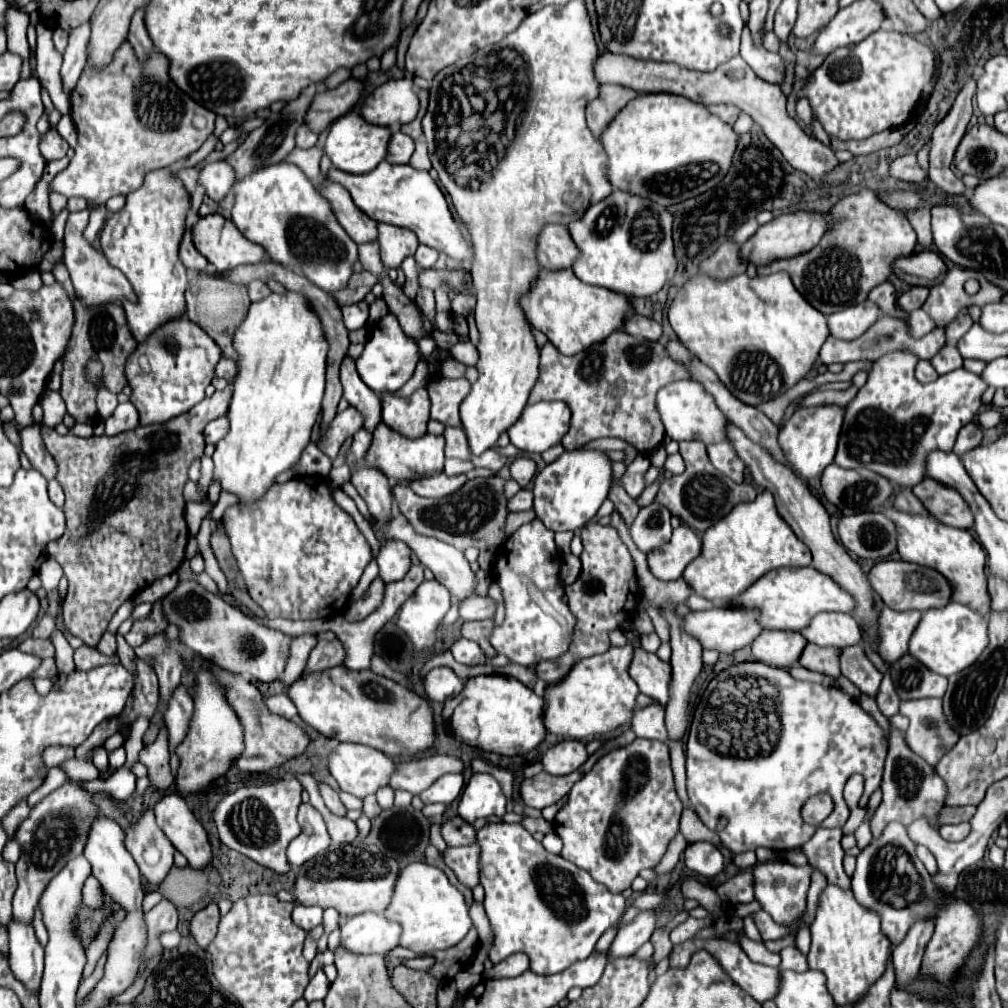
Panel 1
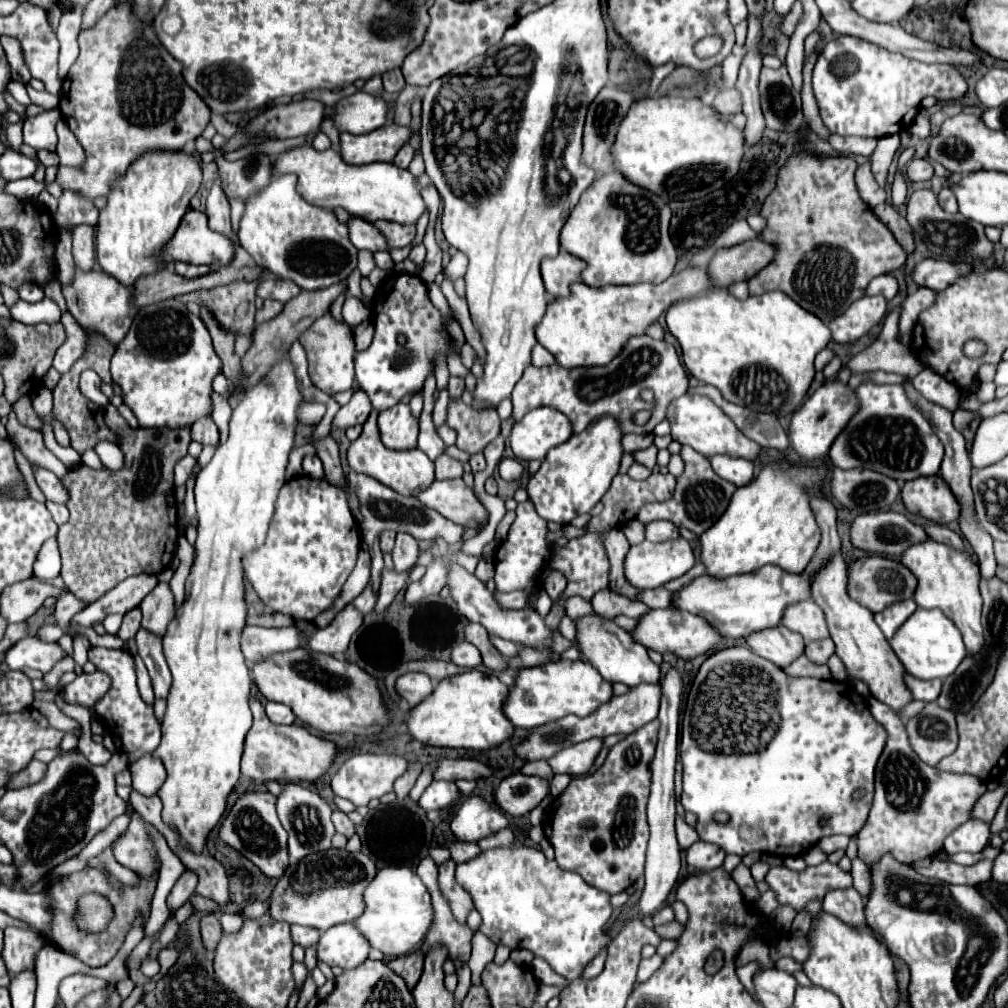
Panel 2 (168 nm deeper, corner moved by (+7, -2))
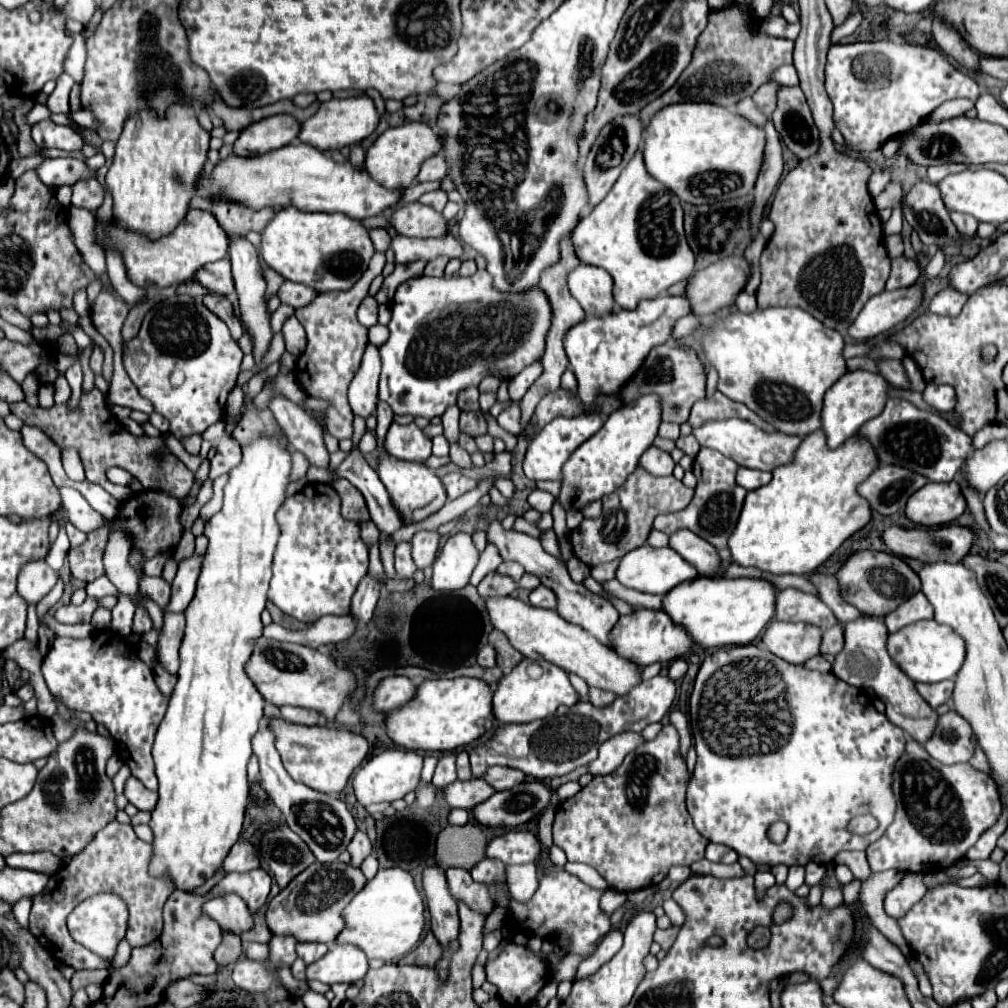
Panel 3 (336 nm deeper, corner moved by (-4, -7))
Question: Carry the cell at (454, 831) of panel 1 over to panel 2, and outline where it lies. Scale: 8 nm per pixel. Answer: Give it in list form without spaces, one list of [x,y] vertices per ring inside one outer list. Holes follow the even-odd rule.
[[[455,840],[455,842],[447,844],[447,850],[451,852],[451,858],[453,858],[457,864],[459,864],[459,862],[467,862],[467,860],[479,856],[479,852],[481,852],[481,848],[479,848],[477,844],[467,844],[467,842],[463,842],[463,840]]]

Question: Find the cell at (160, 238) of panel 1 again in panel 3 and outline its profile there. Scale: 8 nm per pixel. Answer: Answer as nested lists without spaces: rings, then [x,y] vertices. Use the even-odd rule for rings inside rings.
[[[190,105],[170,109],[166,119],[158,119],[154,113],[130,117],[106,175],[114,201],[116,225],[124,231],[144,235],[150,241],[170,235],[186,217],[190,201],[198,193],[198,181],[206,171],[208,149],[210,135],[200,127]]]

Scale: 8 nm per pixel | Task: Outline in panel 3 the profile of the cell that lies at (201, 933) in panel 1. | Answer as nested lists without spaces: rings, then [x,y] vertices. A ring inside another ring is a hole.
[[[222,931],[222,943],[218,945],[214,959],[218,965],[232,965],[242,953],[242,941],[232,931]]]

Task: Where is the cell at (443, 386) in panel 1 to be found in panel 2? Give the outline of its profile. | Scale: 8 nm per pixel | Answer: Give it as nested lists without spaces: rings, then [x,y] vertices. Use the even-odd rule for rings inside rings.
[[[461,400],[449,404],[447,424],[457,430],[457,448],[467,454],[483,452],[483,448],[501,432],[501,420],[495,408],[475,412],[475,408],[463,404]]]

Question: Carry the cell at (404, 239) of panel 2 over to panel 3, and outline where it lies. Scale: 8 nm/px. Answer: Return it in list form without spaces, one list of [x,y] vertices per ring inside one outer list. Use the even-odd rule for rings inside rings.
[[[408,203],[394,211],[392,215],[392,227],[406,237],[440,237],[446,233],[446,221],[442,213],[434,211],[428,205],[422,203]]]

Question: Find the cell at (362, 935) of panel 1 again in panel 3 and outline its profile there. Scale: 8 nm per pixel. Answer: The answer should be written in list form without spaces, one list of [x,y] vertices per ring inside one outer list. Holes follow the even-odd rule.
[[[336,943],[330,951],[308,965],[308,979],[318,979],[326,985],[332,983],[354,983],[360,981],[368,971],[368,957],[356,945]]]

